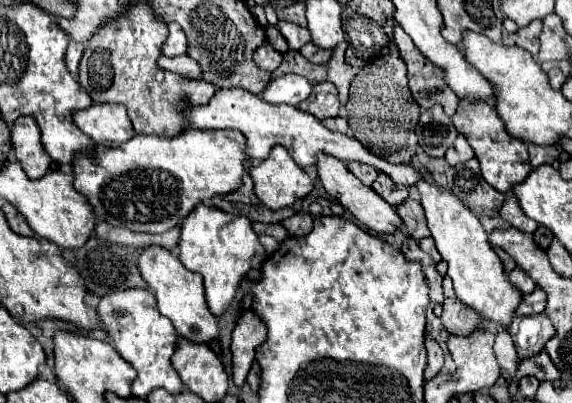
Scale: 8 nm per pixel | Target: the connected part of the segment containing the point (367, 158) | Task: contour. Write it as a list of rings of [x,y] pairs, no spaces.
[[[221,89],[213,95],[209,105],[205,107],[189,107],[187,109],[187,121],[191,127],[205,127],[205,129],[239,129],[247,137],[247,155],[255,161],[263,161],[269,151],[275,145],[283,145],[289,155],[295,159],[299,167],[315,167],[317,165],[317,153],[333,155],[343,163],[359,161],[369,167],[375,167],[377,171],[385,173],[393,183],[403,187],[413,187],[419,181],[435,183],[431,173],[423,173],[411,163],[391,163],[383,157],[373,155],[359,139],[349,137],[345,133],[333,133],[329,131],[321,121],[311,117],[309,113],[303,113],[301,109],[293,105],[267,105],[265,101],[259,101],[257,95],[245,93],[245,89]]]

